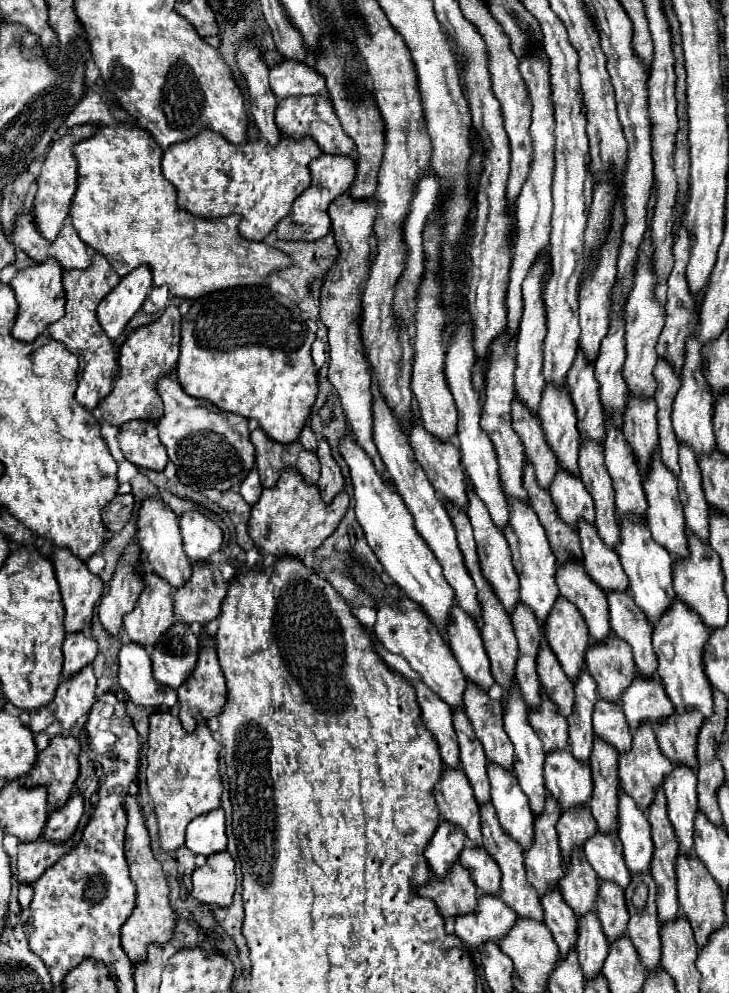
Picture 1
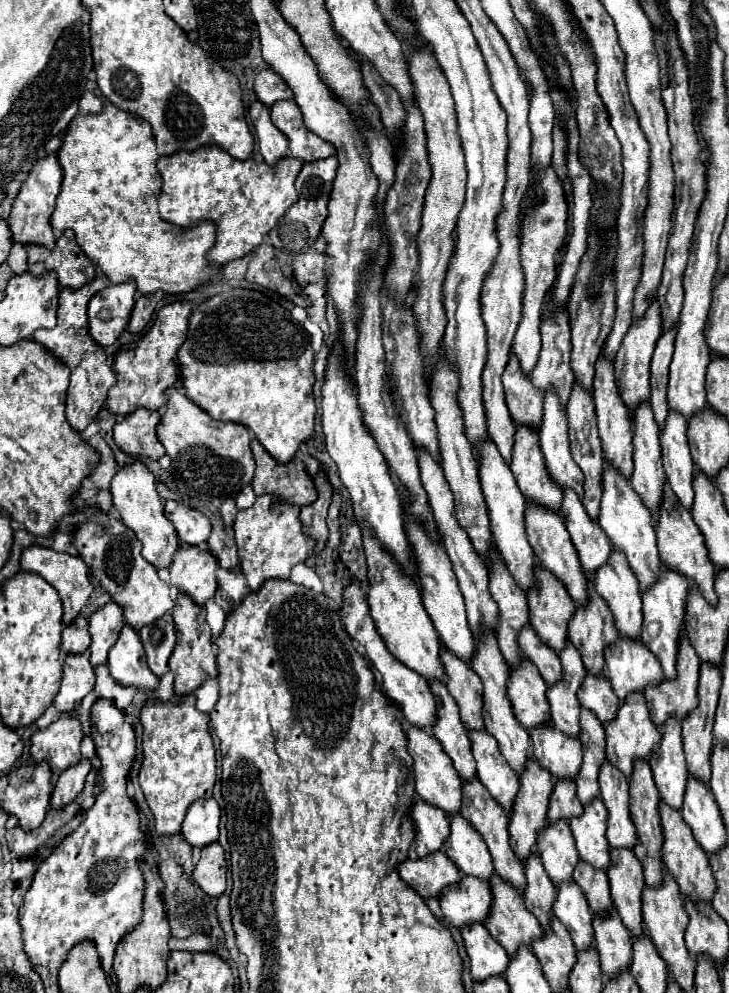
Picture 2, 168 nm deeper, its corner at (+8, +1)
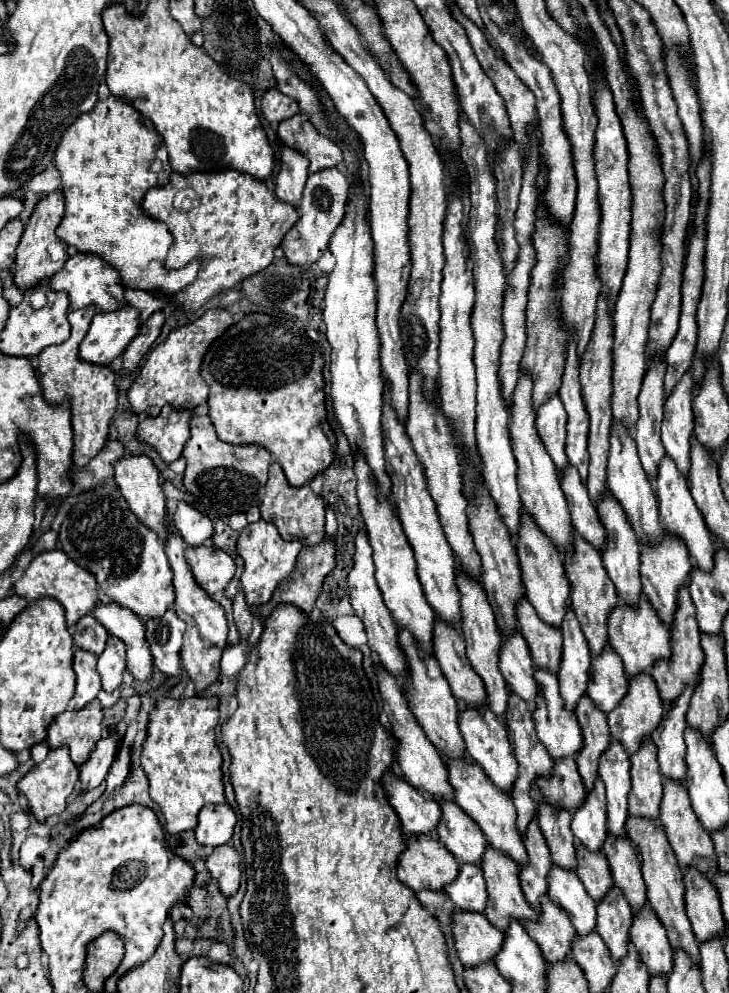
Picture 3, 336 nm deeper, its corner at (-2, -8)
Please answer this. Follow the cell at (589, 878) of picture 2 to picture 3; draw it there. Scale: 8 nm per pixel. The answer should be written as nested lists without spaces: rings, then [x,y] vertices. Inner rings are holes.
[[[577,845],[577,867],[577,877],[585,885],[587,893],[599,903],[613,887],[605,855],[601,851],[599,855],[591,855],[591,851],[583,851],[583,845]]]

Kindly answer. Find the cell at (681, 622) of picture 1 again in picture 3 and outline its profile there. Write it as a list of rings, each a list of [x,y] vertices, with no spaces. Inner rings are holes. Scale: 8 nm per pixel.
[[[665,533],[663,541],[655,547],[643,547],[641,549],[641,583],[643,583],[643,595],[649,599],[649,603],[653,605],[657,617],[661,619],[661,623],[671,629],[673,619],[675,619],[675,611],[677,611],[677,599],[679,599],[679,591],[683,587],[689,585],[689,575],[691,575],[693,563],[689,559],[687,547],[683,545],[681,539]]]

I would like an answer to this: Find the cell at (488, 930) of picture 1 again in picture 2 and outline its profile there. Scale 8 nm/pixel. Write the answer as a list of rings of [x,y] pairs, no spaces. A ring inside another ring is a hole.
[[[461,876],[457,884],[447,886],[439,896],[443,916],[457,928],[471,922],[483,922],[493,898],[489,888],[489,882],[481,882],[481,878]]]

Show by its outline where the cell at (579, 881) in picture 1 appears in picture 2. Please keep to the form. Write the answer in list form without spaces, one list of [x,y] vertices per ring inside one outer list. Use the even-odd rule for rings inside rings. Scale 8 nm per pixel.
[[[563,818],[557,820],[557,824],[547,824],[545,830],[537,834],[537,852],[553,884],[571,880],[579,854],[575,850],[575,840],[569,824]]]

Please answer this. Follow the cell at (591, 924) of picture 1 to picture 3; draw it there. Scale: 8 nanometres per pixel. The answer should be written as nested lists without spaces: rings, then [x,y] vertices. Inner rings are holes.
[[[553,865],[549,899],[567,911],[579,935],[589,935],[595,929],[597,903],[591,899],[591,895],[587,895],[587,891],[583,891],[583,883],[579,883],[575,871],[563,871],[561,867]]]

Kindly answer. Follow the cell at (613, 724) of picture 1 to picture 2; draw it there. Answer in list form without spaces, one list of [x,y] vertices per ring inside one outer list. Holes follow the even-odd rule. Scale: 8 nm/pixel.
[[[587,674],[581,690],[577,692],[577,698],[581,706],[593,710],[601,722],[613,720],[619,708],[619,698],[617,694],[613,694],[613,686],[609,678],[605,678],[605,674],[599,676]]]

